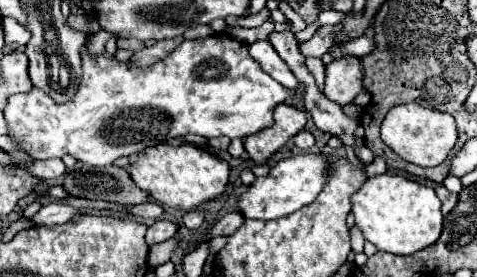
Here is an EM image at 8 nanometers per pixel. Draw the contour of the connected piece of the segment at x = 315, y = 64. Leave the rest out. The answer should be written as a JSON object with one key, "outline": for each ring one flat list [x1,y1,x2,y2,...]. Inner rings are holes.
{"outline":[[309,57,307,59,307,67,309,67,309,71,315,75,315,79,317,79,317,85,319,87,323,87,323,79,325,79,325,65,323,65,323,61,321,59,315,59,315,57]]}

